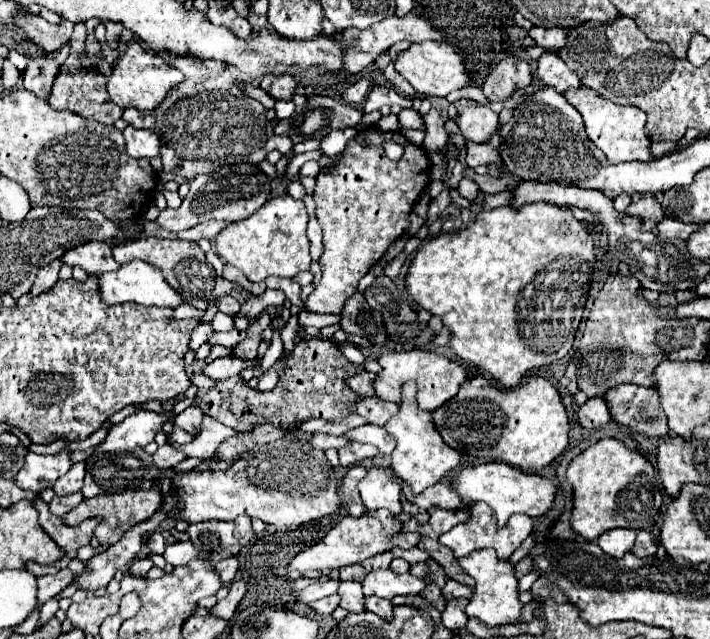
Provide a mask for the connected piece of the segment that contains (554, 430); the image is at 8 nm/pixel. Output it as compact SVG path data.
M476 376L466 380L458 394L450 398L446 404L432 412L432 422L442 436L442 440L462 454L464 466L476 466L482 462L506 462L510 466L518 466L524 472L538 472L542 466L550 464L568 444L568 416L562 406L558 390L546 378L528 378L522 386L500 390L492 386L486 378Z

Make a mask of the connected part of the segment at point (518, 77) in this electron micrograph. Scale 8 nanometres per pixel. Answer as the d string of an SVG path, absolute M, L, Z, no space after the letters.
M504 58L484 82L484 96L488 102L506 102L516 90L528 88L532 82L530 66L520 58Z

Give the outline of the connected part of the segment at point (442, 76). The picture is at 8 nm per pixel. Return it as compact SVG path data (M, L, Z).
M424 40L422 44L412 44L408 50L398 52L398 56L394 60L394 68L422 96L446 96L452 90L466 88L470 82L466 68L462 64L462 58L454 52L454 48L448 44L434 42L434 40Z

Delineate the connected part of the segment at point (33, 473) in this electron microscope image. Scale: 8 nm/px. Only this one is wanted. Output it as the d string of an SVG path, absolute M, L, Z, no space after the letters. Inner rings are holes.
M62 450L54 456L40 456L40 454L26 454L26 464L16 474L16 484L24 490L42 492L52 488L54 482L70 470L70 452Z

